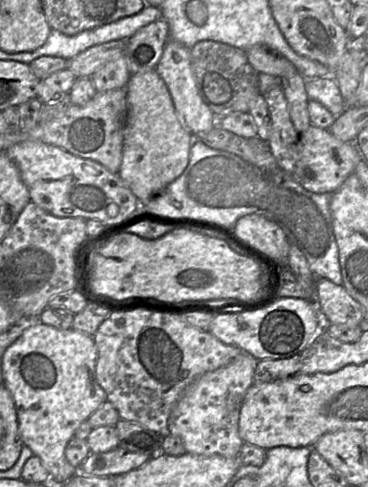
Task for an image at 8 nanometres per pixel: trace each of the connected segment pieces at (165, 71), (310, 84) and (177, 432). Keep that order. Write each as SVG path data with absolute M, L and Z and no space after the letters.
M168 39L162 56L154 70L156 70L167 85L178 116L192 135L198 137L198 135L202 135L216 126L217 117L205 104L198 92L196 80L192 71L190 51L191 49L182 43L173 39Z
M330 77L310 78L305 80L309 100L321 103L335 117L345 111L345 101L335 80Z
M241 351L228 364L203 374L185 389L168 418L168 434L182 440L186 453L238 458L244 444L239 435L240 410L248 389L254 383L258 361Z

